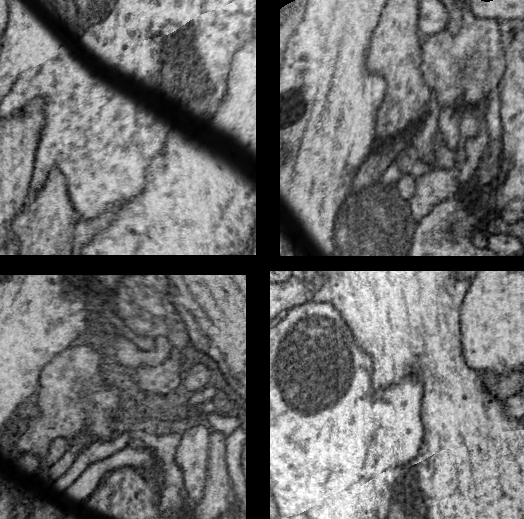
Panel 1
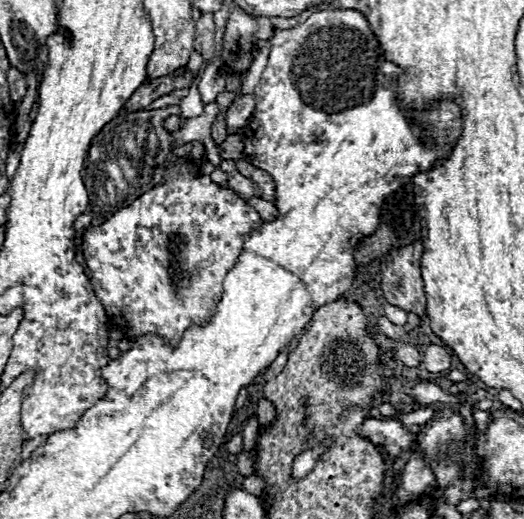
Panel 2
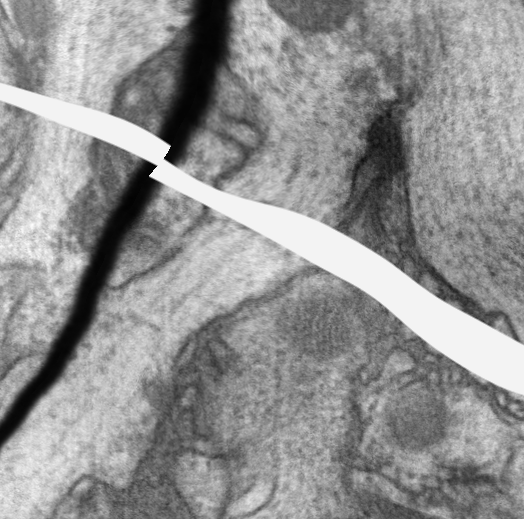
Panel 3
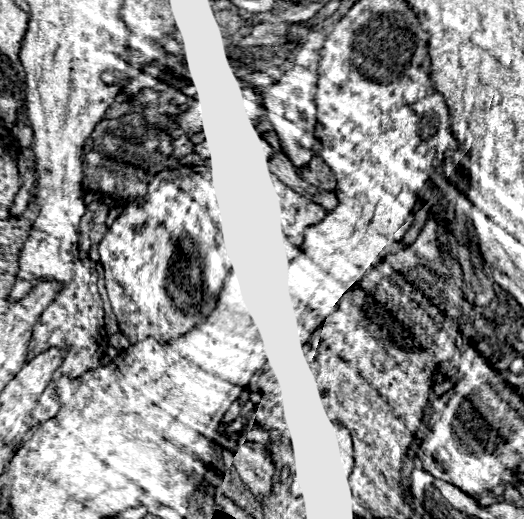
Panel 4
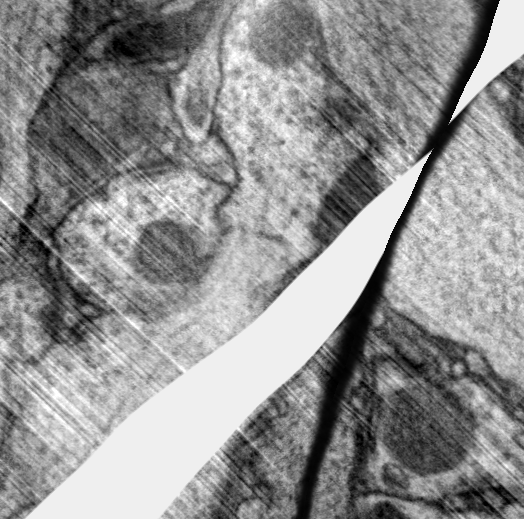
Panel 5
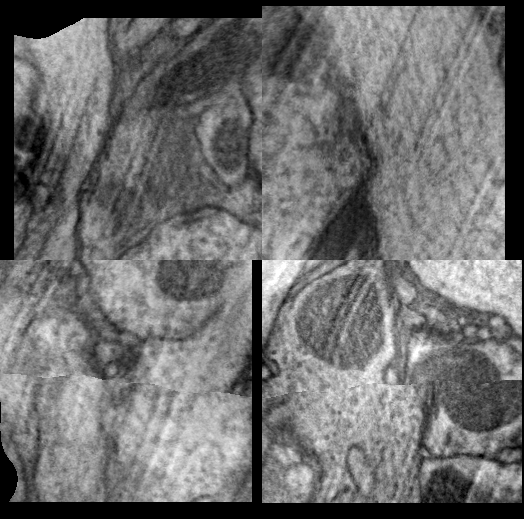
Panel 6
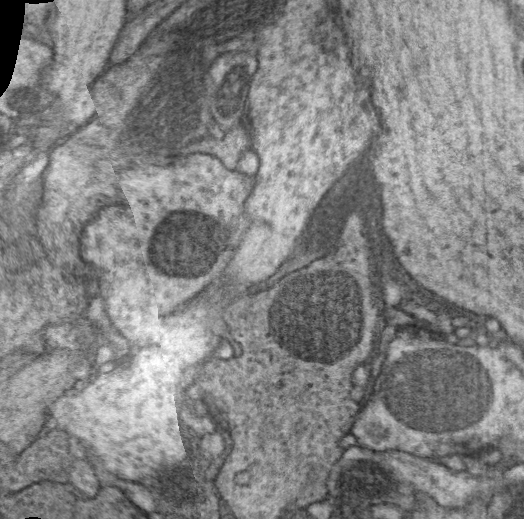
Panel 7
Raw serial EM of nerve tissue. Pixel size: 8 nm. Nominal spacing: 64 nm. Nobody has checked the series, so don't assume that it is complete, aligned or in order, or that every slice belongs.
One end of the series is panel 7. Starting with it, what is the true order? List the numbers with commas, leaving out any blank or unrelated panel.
7, 6, 5, 4, 3, 2, 1

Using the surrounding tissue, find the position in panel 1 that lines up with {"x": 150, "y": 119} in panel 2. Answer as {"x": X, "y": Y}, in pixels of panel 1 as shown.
{"x": 391, "y": 187}

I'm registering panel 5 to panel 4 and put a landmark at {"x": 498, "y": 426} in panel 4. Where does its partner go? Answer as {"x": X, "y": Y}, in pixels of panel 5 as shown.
{"x": 443, "y": 437}

